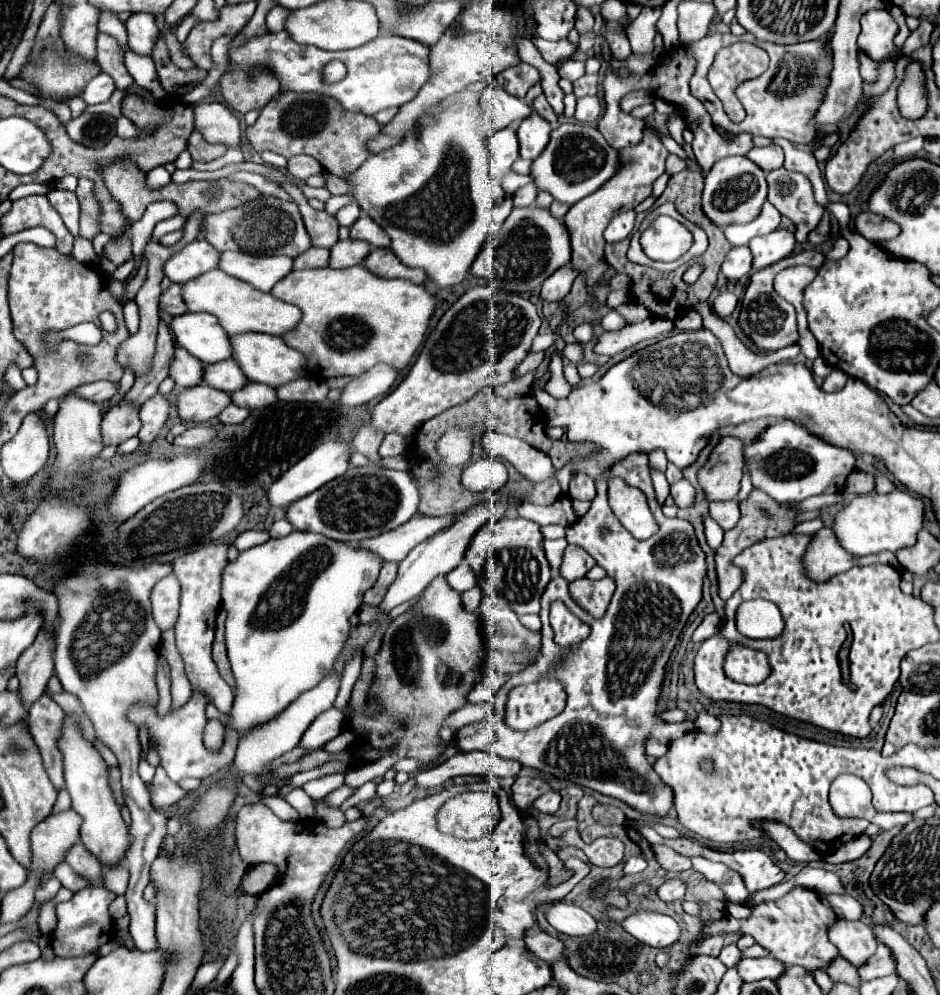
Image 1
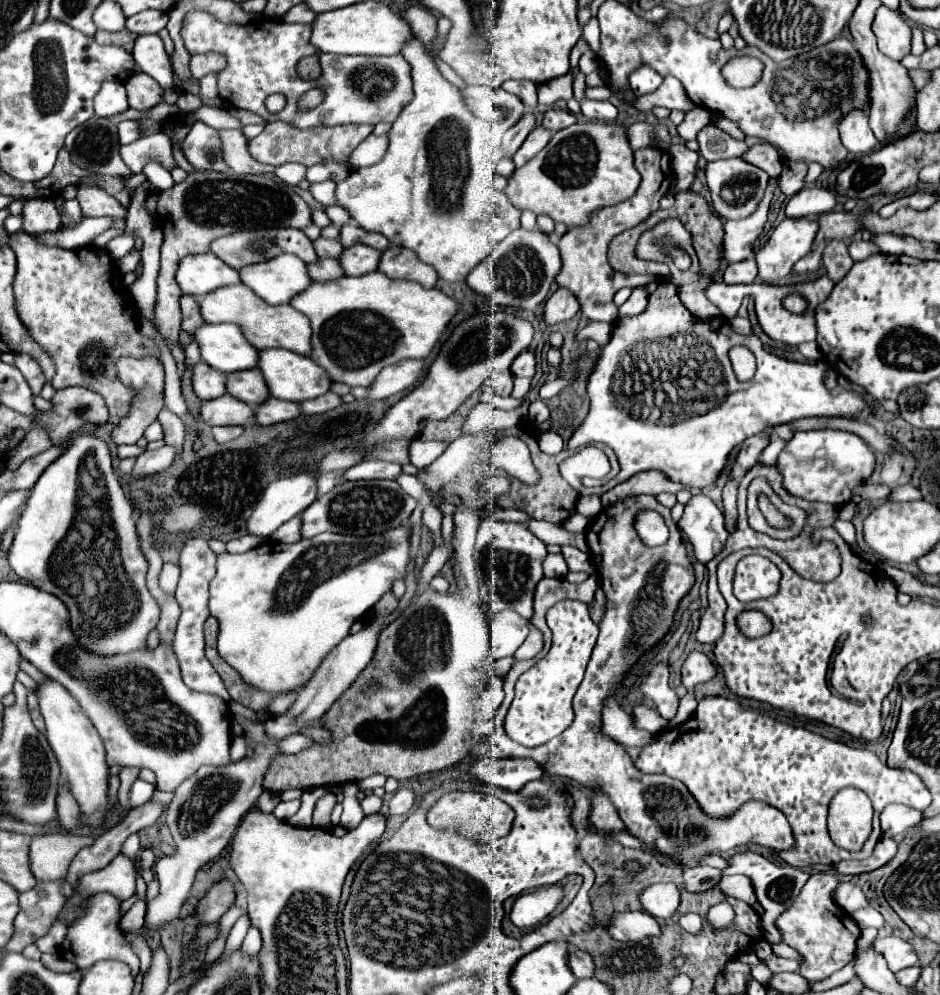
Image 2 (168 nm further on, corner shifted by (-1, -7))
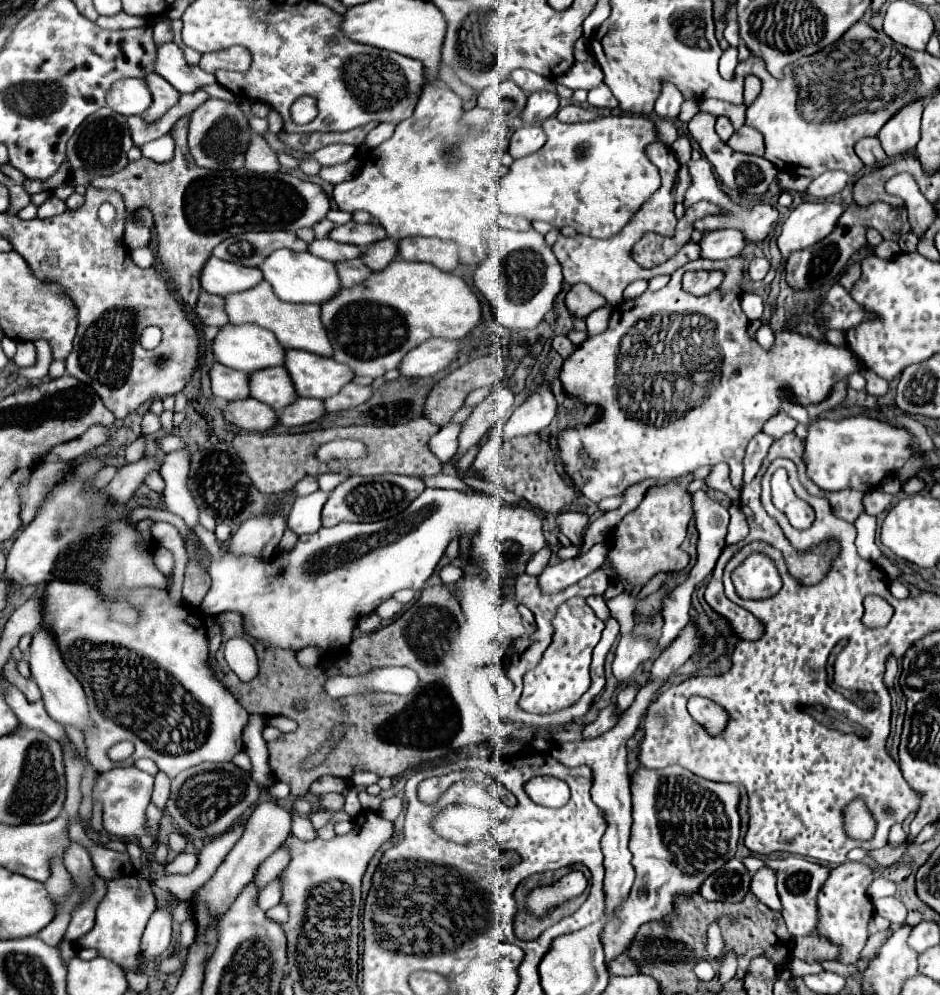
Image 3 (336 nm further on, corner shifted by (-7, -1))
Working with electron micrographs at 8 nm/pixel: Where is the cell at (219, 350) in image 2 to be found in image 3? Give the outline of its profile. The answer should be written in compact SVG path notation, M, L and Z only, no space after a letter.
M244 323L244 325L224 325L220 327L214 343L212 343L212 351L218 363L224 363L226 367L244 371L244 373L252 373L264 367L276 367L282 365L284 361L284 347L280 347L280 343L276 341L276 337L272 335L272 331L262 329L254 323Z

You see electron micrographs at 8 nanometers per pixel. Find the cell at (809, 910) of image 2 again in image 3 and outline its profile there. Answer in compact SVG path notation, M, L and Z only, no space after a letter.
M846 861L834 869L830 869L828 879L818 891L818 925L810 935L824 937L834 947L838 947L838 963L856 963L860 959L860 951L868 941L868 919L872 917L872 903L866 895L866 887L874 879L874 871L864 863Z

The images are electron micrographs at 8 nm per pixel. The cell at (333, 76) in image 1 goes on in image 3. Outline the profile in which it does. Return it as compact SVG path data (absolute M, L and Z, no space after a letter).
M309 96L300 97L300 99L294 103L294 113L298 115L298 117L292 117L296 123L300 123L300 125L309 123L318 114L316 101Z

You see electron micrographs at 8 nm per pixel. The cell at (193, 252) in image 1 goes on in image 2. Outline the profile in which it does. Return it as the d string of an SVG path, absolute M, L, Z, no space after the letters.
M202 253L186 257L178 267L176 279L186 295L206 295L218 287L240 283L240 273L214 253Z

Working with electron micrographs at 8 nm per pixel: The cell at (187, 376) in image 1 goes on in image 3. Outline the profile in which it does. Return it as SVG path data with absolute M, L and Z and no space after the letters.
M222 363L212 365L210 383L212 383L214 397L220 401L234 401L234 399L244 399L250 395L248 375L242 371L224 367Z

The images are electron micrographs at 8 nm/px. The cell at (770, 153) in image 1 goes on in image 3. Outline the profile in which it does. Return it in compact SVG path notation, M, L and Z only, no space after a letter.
M744 125L742 129L738 129L728 139L728 147L732 147L734 151L740 151L740 153L750 153L750 155L760 155L760 157L766 151L762 133L756 131L754 127L748 127L748 125Z

